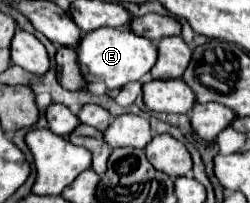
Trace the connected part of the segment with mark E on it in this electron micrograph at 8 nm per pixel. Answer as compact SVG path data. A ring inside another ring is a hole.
M98 28L80 38L76 46L78 66L88 82L104 82L108 90L118 90L128 82L140 80L156 64L156 44L144 36L120 28Z

